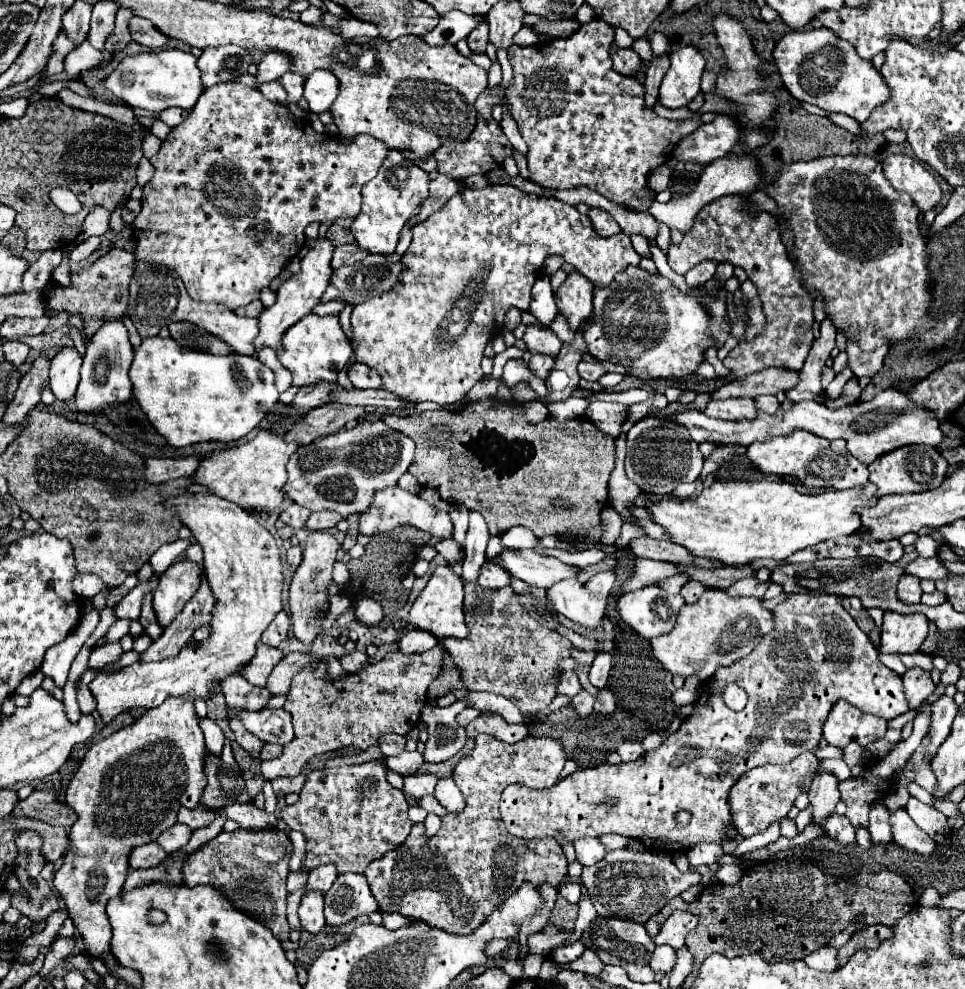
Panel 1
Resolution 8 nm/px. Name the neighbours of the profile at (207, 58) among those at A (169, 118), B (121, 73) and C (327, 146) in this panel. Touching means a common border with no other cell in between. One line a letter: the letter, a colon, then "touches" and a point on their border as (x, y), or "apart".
A: apart
B: touches (201, 73)
C: touches (218, 83)

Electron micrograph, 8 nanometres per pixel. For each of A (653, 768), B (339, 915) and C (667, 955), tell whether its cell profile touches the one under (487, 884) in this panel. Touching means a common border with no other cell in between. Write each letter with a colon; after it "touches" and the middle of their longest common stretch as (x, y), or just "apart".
A: touches (502, 818)
B: touches (370, 890)
C: apart

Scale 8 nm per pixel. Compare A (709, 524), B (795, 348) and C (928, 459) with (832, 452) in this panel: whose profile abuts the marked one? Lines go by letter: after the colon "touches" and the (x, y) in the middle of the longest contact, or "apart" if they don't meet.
A: touches (837, 489)
B: apart
C: touches (869, 473)

